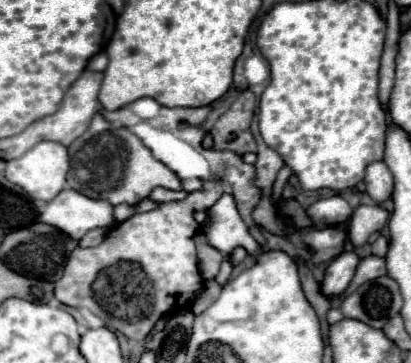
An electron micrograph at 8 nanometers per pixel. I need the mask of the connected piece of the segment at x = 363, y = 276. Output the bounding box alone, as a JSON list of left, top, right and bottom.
[340,256,386,298]

